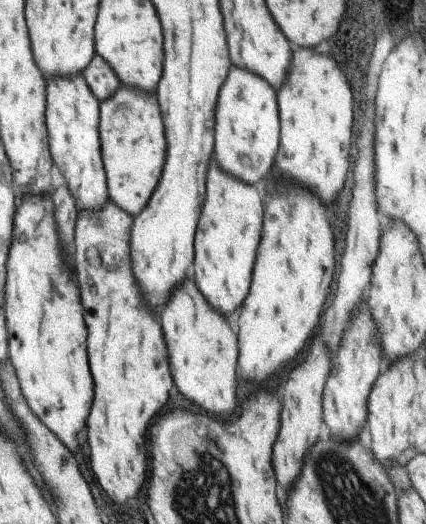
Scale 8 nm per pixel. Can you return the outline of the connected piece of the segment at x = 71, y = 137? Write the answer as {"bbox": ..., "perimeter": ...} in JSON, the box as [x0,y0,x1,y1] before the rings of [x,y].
{"bbox":[45,74,107,212],"perimeter":[[[81,74],[69,78],[49,78],[45,87],[45,126],[47,142],[53,166],[65,179],[65,186],[71,190],[77,211],[97,212],[107,202],[105,170],[101,160],[99,132],[99,98],[89,92]]]}

